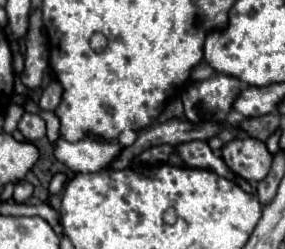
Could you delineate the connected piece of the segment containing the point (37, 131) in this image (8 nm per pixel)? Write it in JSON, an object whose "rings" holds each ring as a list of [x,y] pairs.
{"rings":[[[24,114],[22,120],[18,122],[18,130],[22,132],[22,136],[26,140],[34,142],[34,140],[40,140],[46,136],[46,122],[38,114]]]}

